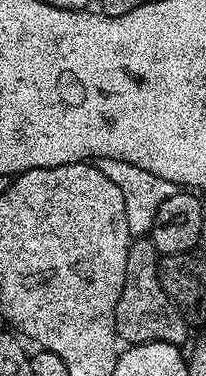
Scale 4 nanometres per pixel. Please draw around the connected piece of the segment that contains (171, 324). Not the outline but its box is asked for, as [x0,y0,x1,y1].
[115,237,190,347]

